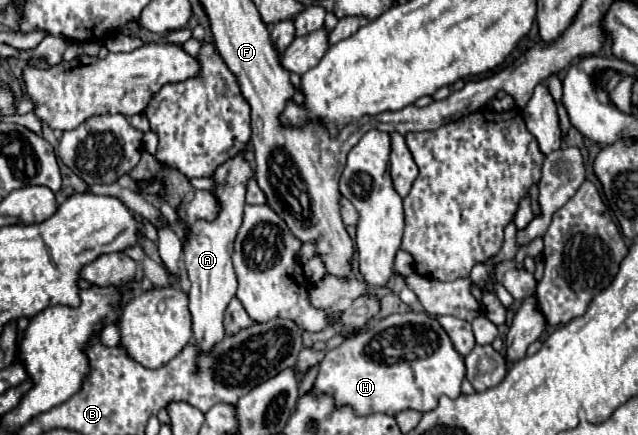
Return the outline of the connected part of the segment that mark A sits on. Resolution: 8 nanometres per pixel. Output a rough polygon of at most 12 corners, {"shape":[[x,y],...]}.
{"shape":[[243,153],[215,169],[223,207],[183,241],[191,281],[193,345],[209,353],[225,337],[237,291],[231,263],[241,227]]}

